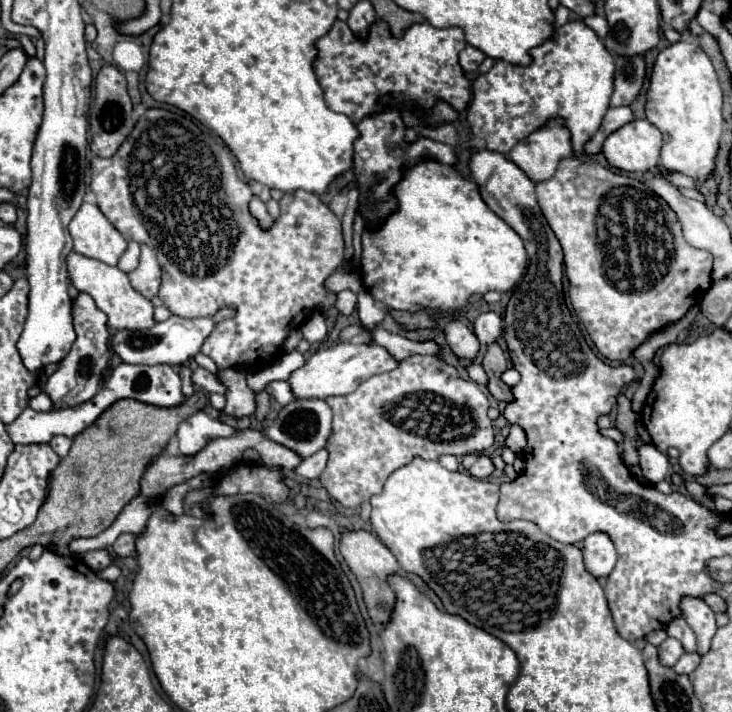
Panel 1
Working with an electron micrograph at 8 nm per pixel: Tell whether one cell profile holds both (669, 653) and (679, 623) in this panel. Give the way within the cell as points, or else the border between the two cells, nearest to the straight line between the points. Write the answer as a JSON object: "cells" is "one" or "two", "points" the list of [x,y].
{"cells":"two","points":[[667,637],[672,637],[676,638],[676,640],[679,640],[682,643],[682,646],[684,647],[685,651]]}

